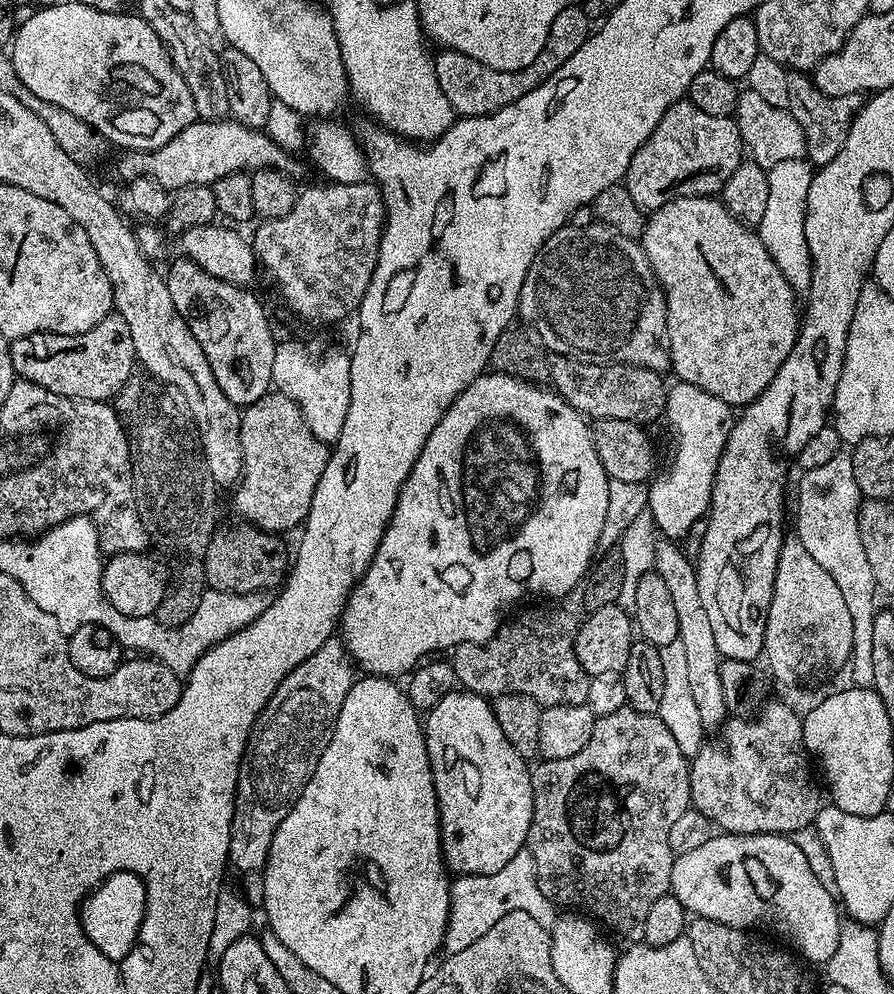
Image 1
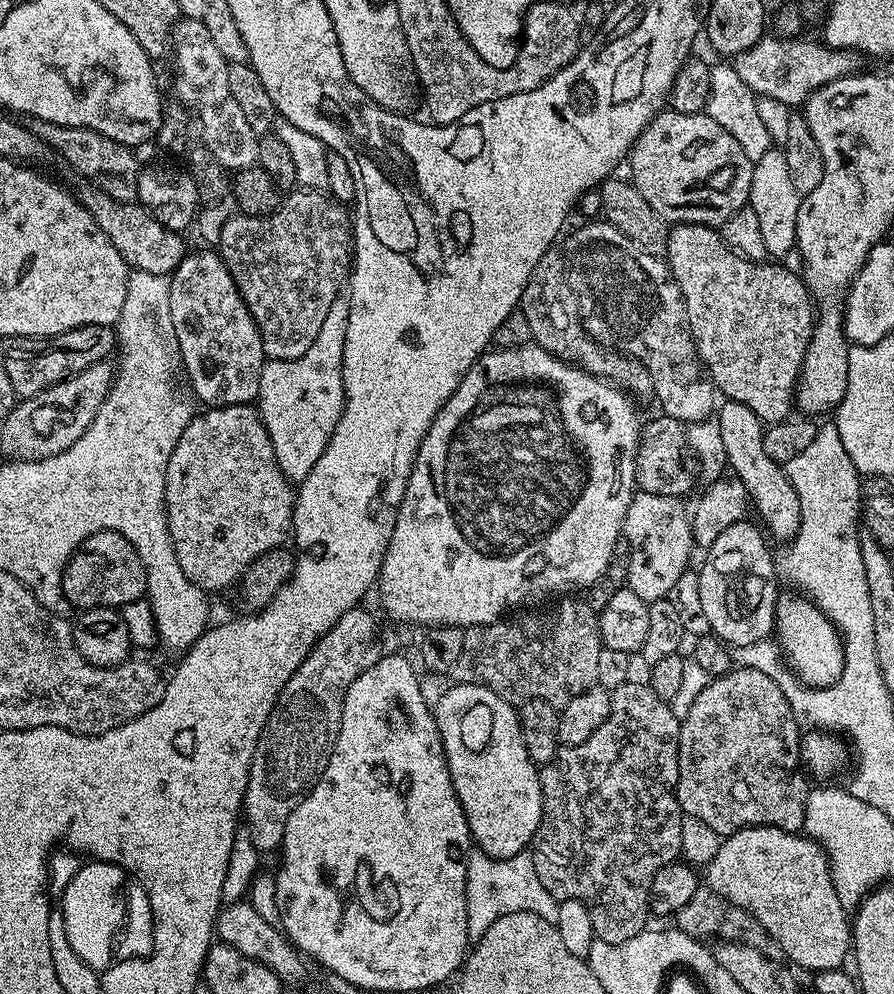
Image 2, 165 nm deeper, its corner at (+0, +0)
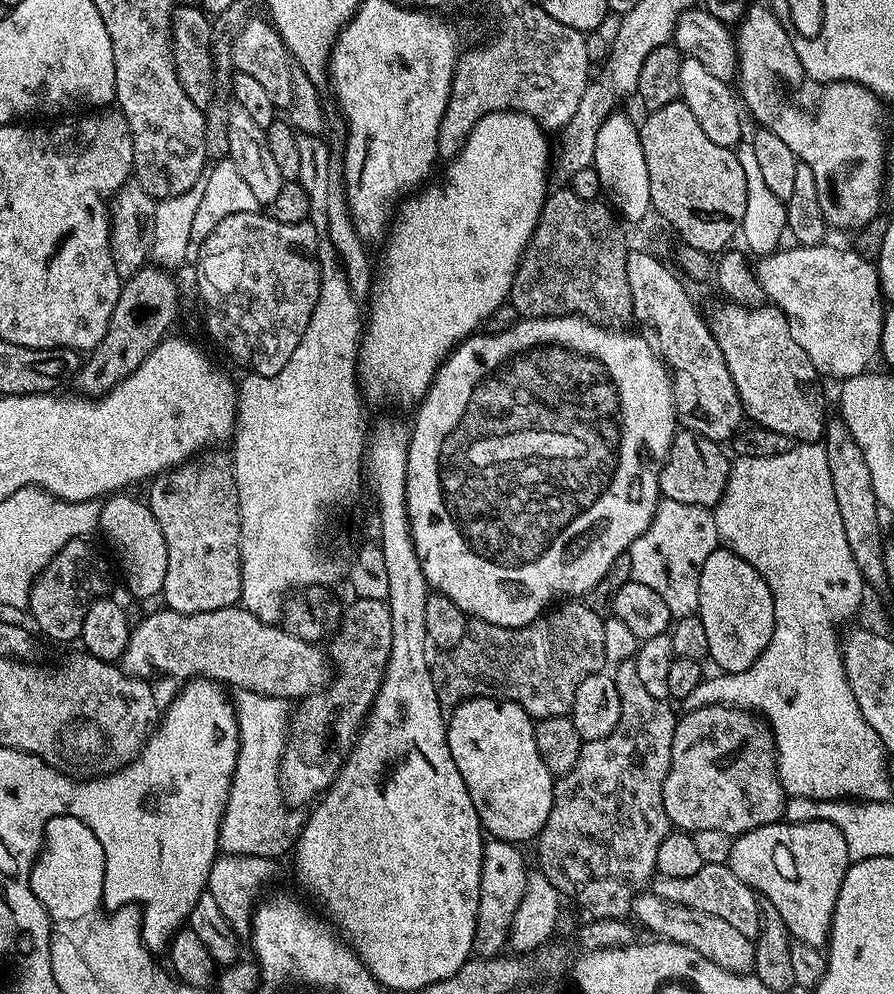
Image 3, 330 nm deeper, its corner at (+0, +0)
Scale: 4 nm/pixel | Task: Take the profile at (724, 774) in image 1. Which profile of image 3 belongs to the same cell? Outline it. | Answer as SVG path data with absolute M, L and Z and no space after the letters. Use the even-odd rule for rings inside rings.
M703 704L701 708L694 708L683 713L676 721L674 742L670 754L670 768L662 786L662 806L666 810L666 818L673 829L689 834L698 830L722 830L722 834L737 837L743 832L754 830L758 826L777 823L783 817L786 803L786 793L780 785L776 773L776 745L772 742L772 734L763 719L757 718L751 711L742 708L730 708L727 704Z

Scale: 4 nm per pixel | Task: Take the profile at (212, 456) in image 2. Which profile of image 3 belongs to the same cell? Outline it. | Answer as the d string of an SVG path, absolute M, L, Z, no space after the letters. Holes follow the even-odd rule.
M205 450L183 464L160 473L147 485L146 503L162 528L166 540L167 569L162 600L174 612L198 614L206 610L233 607L242 590L240 569L240 511L236 501L236 483L232 457L224 450Z

